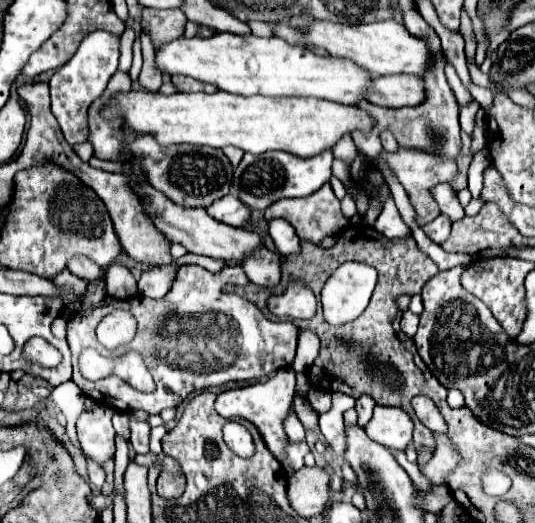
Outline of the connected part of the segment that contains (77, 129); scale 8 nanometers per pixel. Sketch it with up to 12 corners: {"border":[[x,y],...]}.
{"border":[[94,31],[50,79],[70,145],[88,139],[88,107],[116,73],[120,35]]}

